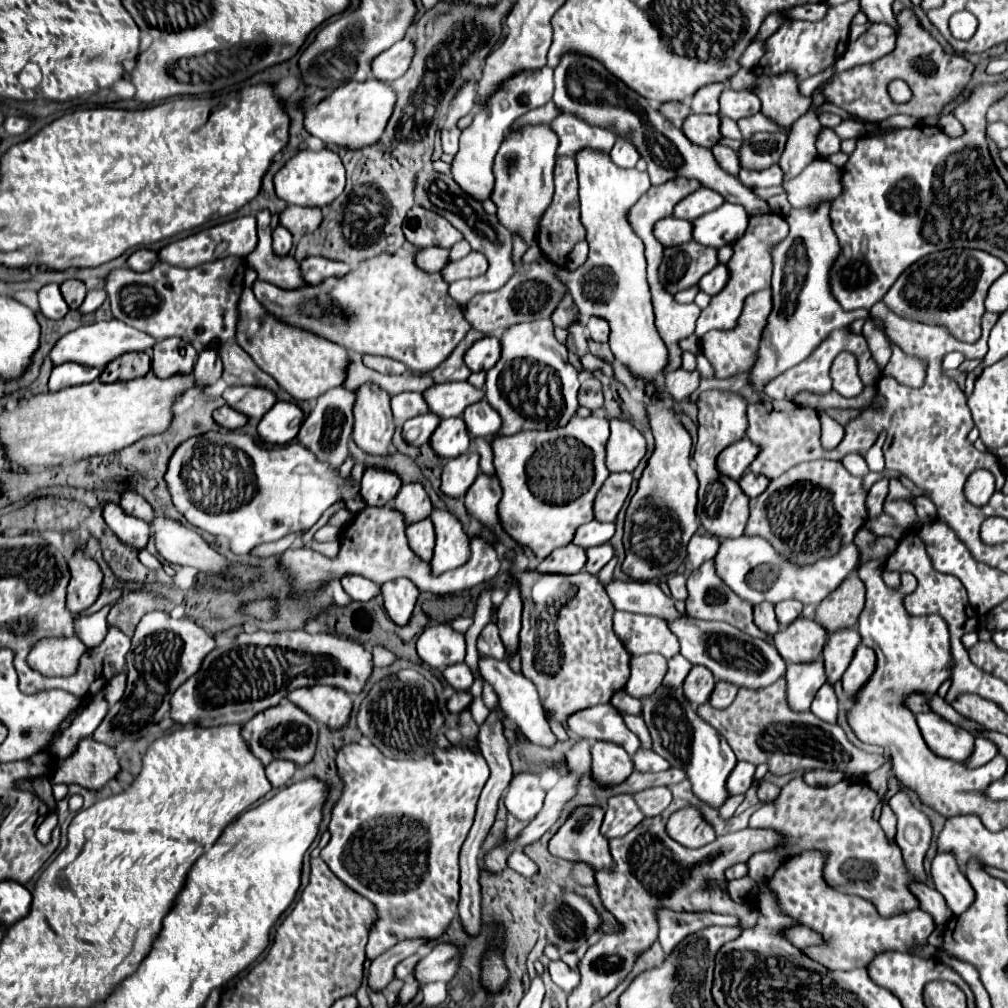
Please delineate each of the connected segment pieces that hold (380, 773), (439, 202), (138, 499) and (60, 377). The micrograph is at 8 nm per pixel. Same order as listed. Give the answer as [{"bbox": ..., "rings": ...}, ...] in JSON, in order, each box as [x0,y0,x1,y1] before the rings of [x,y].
[{"bbox":[321,744,489,960],"rings":[[[347,744],[345,748],[339,750],[337,754],[337,772],[341,776],[341,780],[345,782],[343,788],[343,796],[341,800],[335,804],[333,808],[333,818],[329,824],[329,834],[331,840],[329,844],[321,850],[321,858],[323,862],[329,866],[329,870],[343,880],[351,890],[355,890],[357,894],[365,896],[367,900],[371,900],[377,908],[379,920],[375,922],[375,926],[369,932],[369,942],[365,946],[365,958],[373,960],[377,958],[381,952],[393,948],[397,942],[401,940],[409,940],[409,938],[423,938],[423,940],[437,940],[449,926],[449,922],[453,920],[455,912],[457,912],[457,902],[459,902],[459,850],[461,844],[465,842],[473,818],[475,818],[475,808],[477,808],[477,800],[479,794],[489,778],[489,768],[487,762],[483,760],[481,754],[473,754],[471,750],[461,750],[457,746],[451,746],[449,750],[435,750],[433,754],[421,758],[421,760],[391,760],[385,758],[375,746],[361,746],[361,744]]]},{"bbox":[415,166,515,306],"rings":[[[425,166],[423,170],[419,170],[415,176],[415,202],[419,206],[443,216],[449,224],[453,224],[463,234],[463,238],[471,244],[473,250],[485,254],[485,258],[489,260],[487,274],[483,274],[479,278],[471,278],[471,280],[457,280],[449,286],[449,294],[453,300],[457,300],[461,306],[465,306],[475,294],[495,292],[511,278],[513,268],[515,268],[515,264],[511,260],[511,234],[507,232],[507,228],[503,228],[497,222],[495,216],[485,214],[481,202],[477,202],[475,198],[465,194],[449,174],[435,172],[431,166]]]},{"bbox":[119,492,155,520],"rings":[[[123,492],[119,496],[119,506],[129,514],[129,516],[137,516],[141,520],[151,520],[151,516],[155,514],[153,508],[147,504],[147,500],[143,500],[143,496],[139,496],[137,492]]]},{"bbox":[49,362,101,392],"rings":[[[67,362],[61,366],[55,366],[49,378],[49,390],[57,392],[69,386],[79,386],[79,384],[87,384],[97,380],[101,374],[99,368],[91,368],[91,366],[83,366],[83,364],[75,364],[75,362]]]}]

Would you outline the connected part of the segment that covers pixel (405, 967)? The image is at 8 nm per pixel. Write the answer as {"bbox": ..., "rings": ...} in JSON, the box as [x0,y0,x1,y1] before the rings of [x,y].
{"bbox":[395,954,419,980],"rings":[[[415,954],[415,956],[409,956],[409,958],[405,958],[405,960],[401,960],[401,962],[395,966],[395,978],[405,980],[407,976],[411,976],[417,962],[419,962],[419,956],[417,956],[417,954]]]}

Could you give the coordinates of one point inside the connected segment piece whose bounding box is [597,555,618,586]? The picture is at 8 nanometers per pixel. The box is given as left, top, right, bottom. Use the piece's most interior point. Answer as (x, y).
(606, 574)

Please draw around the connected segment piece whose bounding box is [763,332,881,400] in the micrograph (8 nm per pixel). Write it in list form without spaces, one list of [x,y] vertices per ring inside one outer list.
[[[831,332],[823,344],[819,344],[819,348],[815,348],[815,352],[811,352],[811,356],[807,360],[803,360],[799,366],[795,368],[789,368],[787,372],[779,374],[775,380],[769,380],[765,384],[765,394],[773,400],[793,400],[793,396],[801,390],[809,390],[809,392],[815,392],[815,394],[825,394],[829,392],[829,368],[835,360],[835,356],[843,350],[849,350],[857,356],[859,360],[859,372],[861,372],[861,378],[863,378],[863,384],[877,384],[877,380],[881,378],[881,370],[877,366],[877,362],[873,360],[871,352],[869,352],[869,346],[865,342],[863,336],[859,334],[851,334],[851,332]]]

